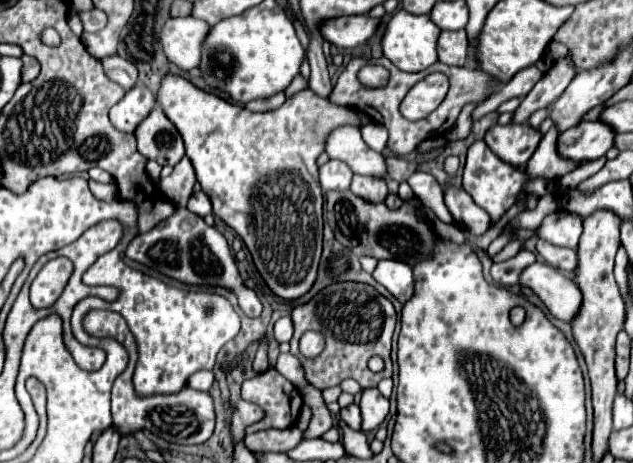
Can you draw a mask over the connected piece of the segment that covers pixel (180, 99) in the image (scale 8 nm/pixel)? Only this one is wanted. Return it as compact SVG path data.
M172 74L162 80L158 104L184 138L186 156L196 170L196 180L200 182L202 192L212 202L212 212L230 228L234 228L244 240L246 248L252 254L256 270L260 272L268 288L278 298L288 302L304 296L316 280L322 254L324 198L318 182L316 158L324 152L326 136L342 124L358 126L358 116L350 108L336 106L330 100L316 96L310 88L304 88L292 98L286 98L286 102L276 110L250 112L242 106L232 106L214 94L206 94L188 80Z

